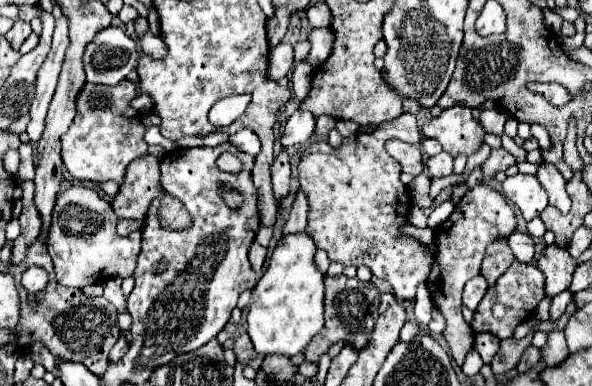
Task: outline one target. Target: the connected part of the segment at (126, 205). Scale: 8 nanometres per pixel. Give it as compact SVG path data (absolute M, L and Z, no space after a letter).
M145 155L129 163L125 181L111 205L119 219L145 219L151 199L159 195L159 157Z

